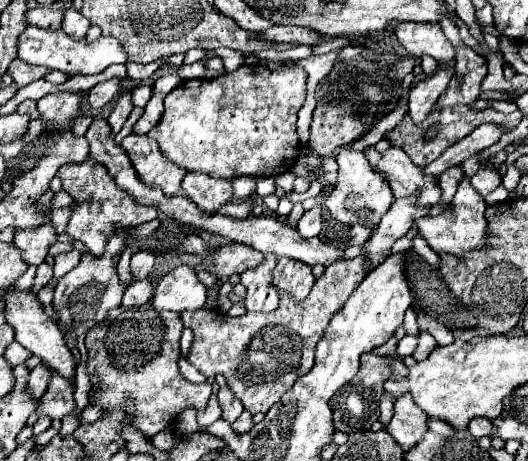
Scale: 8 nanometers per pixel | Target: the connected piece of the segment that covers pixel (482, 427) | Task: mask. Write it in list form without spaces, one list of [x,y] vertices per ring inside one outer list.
[[[476,417],[468,423],[468,427],[470,427],[470,435],[474,439],[480,439],[492,431],[492,421],[488,421],[486,417]]]

